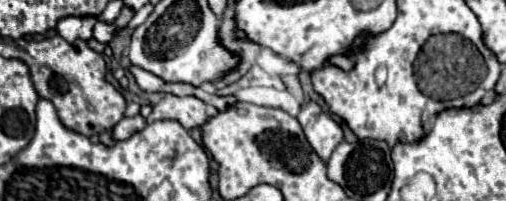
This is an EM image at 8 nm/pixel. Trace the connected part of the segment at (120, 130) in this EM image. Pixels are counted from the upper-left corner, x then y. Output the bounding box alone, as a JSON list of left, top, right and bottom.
[114,115,146,139]

